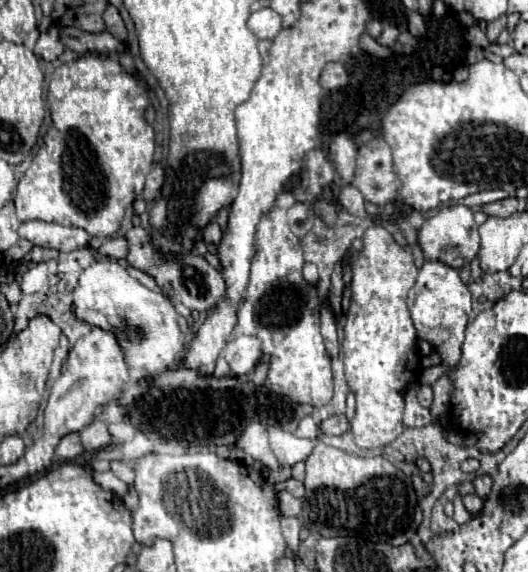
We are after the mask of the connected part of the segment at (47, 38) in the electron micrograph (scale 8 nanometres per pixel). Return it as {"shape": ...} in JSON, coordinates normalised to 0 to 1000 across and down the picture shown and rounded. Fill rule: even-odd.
{"shape":[[[95,45],[87,56],[76,59],[68,80],[64,80],[64,94],[87,108],[102,108],[114,94],[121,91],[121,80],[114,73],[114,63],[110,63],[110,49],[106,45]]]}

